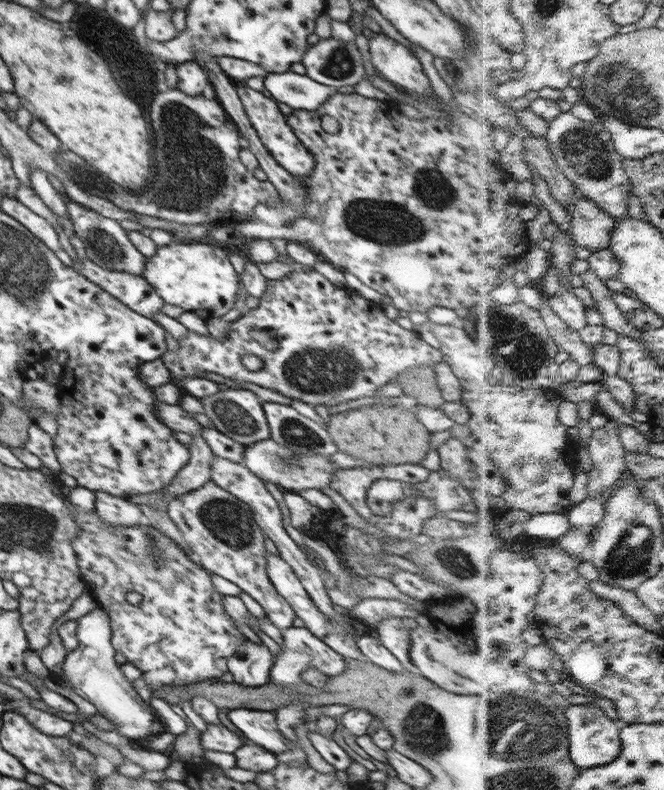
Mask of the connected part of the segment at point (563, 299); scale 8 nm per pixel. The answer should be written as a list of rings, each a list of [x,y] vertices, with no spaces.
[[[567,289],[562,294],[552,296],[549,302],[553,310],[568,323],[570,328],[581,331],[588,326],[586,303],[574,290]]]

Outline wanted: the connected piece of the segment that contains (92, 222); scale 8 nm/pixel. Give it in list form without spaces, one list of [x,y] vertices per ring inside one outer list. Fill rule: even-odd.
[[[73,200],[67,204],[67,213],[74,226],[75,235],[85,245],[86,256],[98,266],[106,270],[117,270],[118,272],[129,272],[136,276],[142,276],[145,271],[147,257],[145,257],[132,244],[128,238],[127,230],[122,228],[118,221],[102,216],[94,210],[90,210]]]

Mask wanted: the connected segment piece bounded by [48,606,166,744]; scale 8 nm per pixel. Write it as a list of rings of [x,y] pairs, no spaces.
[[[100,606],[78,619],[77,626],[78,648],[68,652],[62,664],[64,676],[56,674],[48,676],[60,680],[68,688],[74,689],[78,696],[82,696],[94,704],[97,713],[112,721],[116,732],[121,734],[125,741],[136,742],[154,734],[166,732],[166,726],[158,719],[156,712],[150,707],[133,687],[133,684],[124,676],[121,664],[116,662],[116,650],[112,647],[112,628],[110,619]]]

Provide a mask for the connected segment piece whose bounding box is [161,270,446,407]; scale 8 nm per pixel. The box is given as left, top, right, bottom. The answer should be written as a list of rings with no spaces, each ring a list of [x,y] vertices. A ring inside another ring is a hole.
[[[302,270],[292,271],[284,278],[267,280],[266,292],[260,298],[257,308],[249,309],[238,320],[232,322],[230,330],[222,338],[214,338],[188,332],[179,340],[180,347],[176,351],[167,350],[161,359],[166,368],[178,380],[185,376],[204,377],[206,372],[220,374],[224,378],[252,382],[262,388],[270,388],[288,398],[302,400],[313,407],[325,404],[327,407],[360,398],[372,396],[388,382],[396,381],[398,374],[408,370],[414,371],[419,367],[436,366],[446,360],[442,351],[426,343],[414,330],[407,330],[394,319],[386,317],[383,307],[379,303],[368,301],[351,290],[334,286],[322,273]],[[266,329],[278,344],[277,349],[268,349],[256,342],[251,330]],[[254,354],[258,356],[264,366],[252,372],[242,364],[242,356]]]

